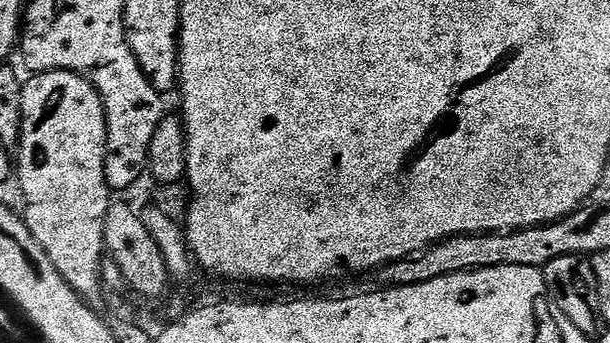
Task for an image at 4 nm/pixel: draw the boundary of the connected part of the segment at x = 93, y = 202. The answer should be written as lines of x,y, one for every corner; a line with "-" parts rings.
43,71
28,78
22,87
22,127
16,149
16,181
26,201
22,216
60,275
87,304
98,309
106,298
101,261
104,217
112,202
106,175
109,127
103,99
88,80
72,71

